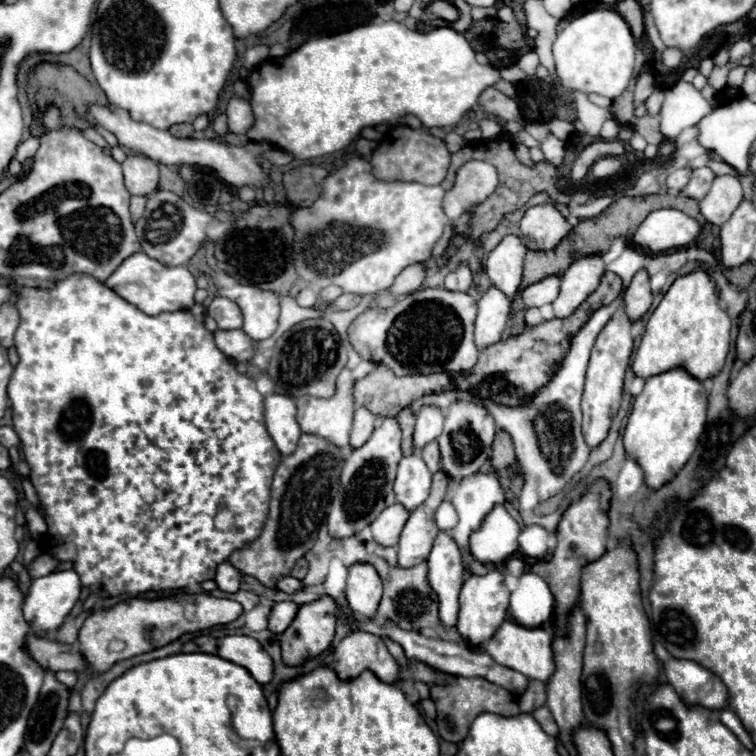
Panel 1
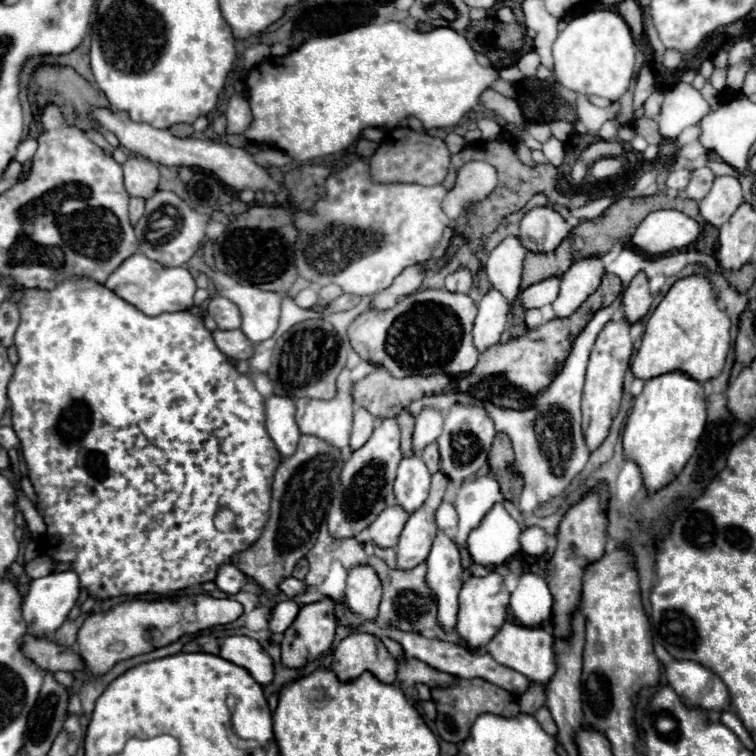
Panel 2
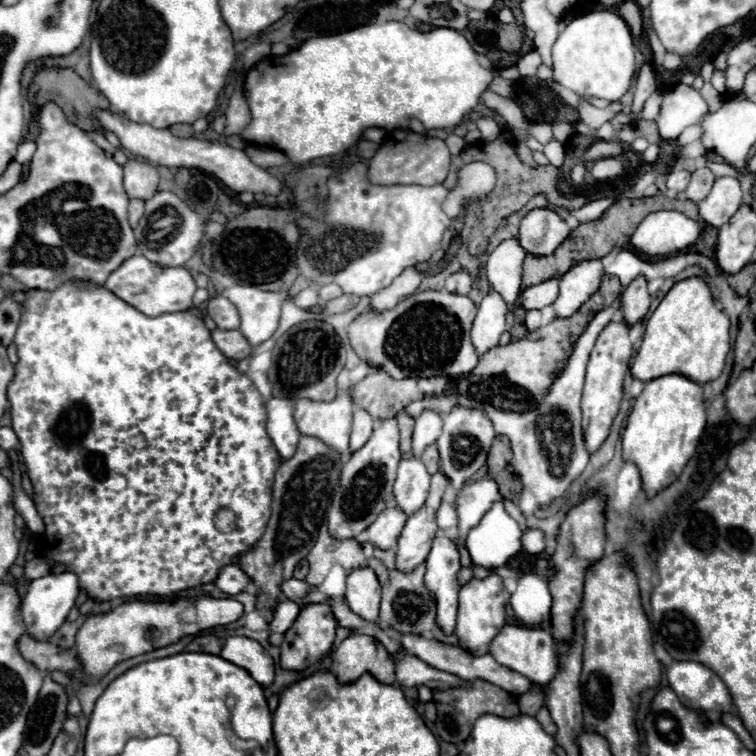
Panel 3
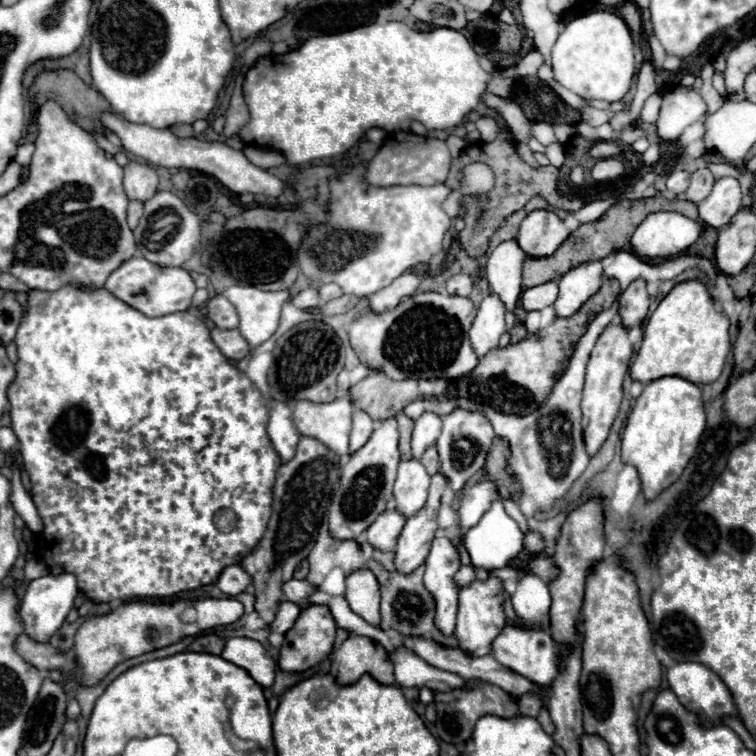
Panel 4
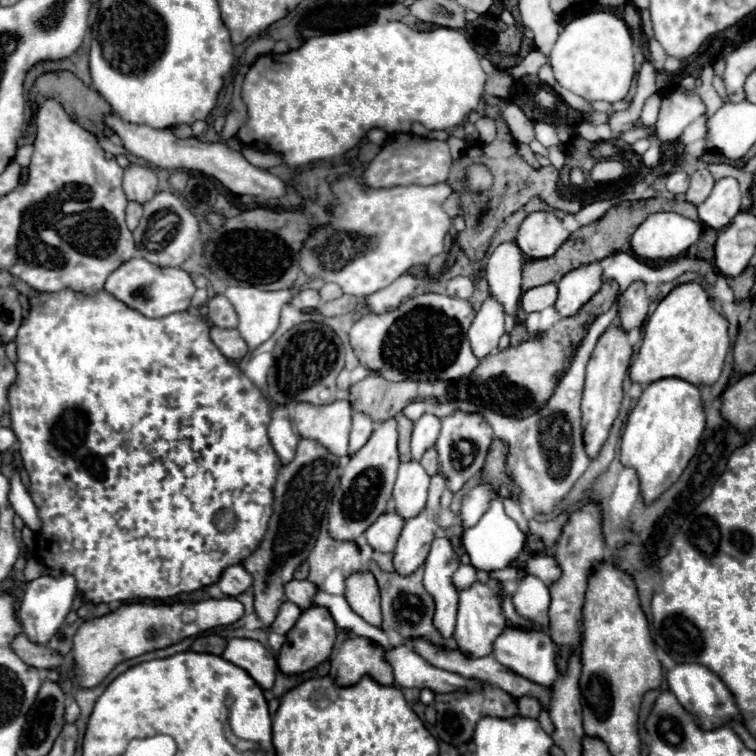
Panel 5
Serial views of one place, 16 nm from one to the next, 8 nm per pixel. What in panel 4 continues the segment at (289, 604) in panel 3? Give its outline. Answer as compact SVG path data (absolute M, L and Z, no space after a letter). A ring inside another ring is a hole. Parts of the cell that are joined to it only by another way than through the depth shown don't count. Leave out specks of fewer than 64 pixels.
M284 600L280 602L278 610L276 610L276 616L274 616L274 622L270 624L270 630L272 632L278 632L278 634L286 634L288 628L292 628L292 624L296 622L300 614L300 606L290 602L290 600Z

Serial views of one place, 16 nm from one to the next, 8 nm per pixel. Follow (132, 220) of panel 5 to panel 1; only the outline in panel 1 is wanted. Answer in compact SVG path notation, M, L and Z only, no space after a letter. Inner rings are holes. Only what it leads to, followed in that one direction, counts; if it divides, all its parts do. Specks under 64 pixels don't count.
M132 196L132 202L130 202L130 212L132 212L132 218L138 220L144 212L144 206L146 206L146 196Z

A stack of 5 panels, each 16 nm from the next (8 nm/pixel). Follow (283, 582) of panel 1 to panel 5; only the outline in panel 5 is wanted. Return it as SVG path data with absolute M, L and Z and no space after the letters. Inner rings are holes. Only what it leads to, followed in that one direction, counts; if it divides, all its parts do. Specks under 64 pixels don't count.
M290 580L288 584L284 584L286 598L288 598L290 602L294 602L296 606L300 606L302 610L314 606L312 596L314 596L316 590L318 590L318 588L316 588L312 582L308 582L308 580Z

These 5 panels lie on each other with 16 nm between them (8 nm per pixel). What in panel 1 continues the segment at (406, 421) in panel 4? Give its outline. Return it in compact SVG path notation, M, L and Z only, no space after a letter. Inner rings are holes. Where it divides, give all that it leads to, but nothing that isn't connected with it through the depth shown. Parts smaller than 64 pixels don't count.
M406 406L398 416L396 416L400 428L402 428L402 452L408 456L414 452L414 446L412 446L412 432L414 432L414 422L416 422L416 416L414 412Z

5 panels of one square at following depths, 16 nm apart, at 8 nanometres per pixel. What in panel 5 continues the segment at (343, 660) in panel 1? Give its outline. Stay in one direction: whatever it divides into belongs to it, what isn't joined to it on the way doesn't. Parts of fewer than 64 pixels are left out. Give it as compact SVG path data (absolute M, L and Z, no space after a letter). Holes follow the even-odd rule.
M350 636L332 656L330 676L336 680L338 686L352 686L364 674L372 676L384 686L394 684L392 666L384 660L384 648L368 638Z

